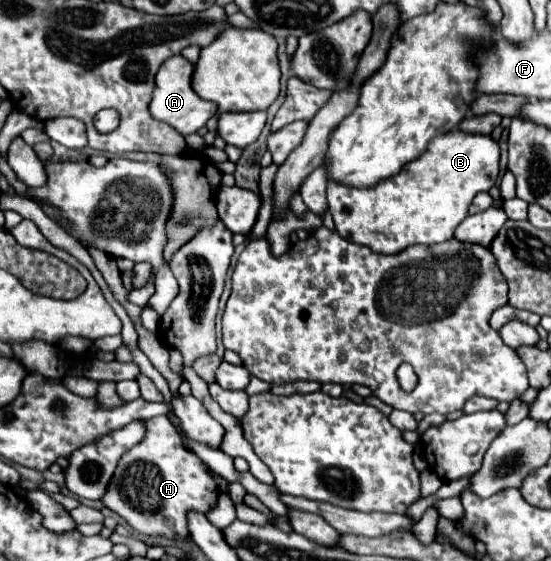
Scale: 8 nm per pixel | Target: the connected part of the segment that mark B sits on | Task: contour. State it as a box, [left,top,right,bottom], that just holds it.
[327,129,499,253]

